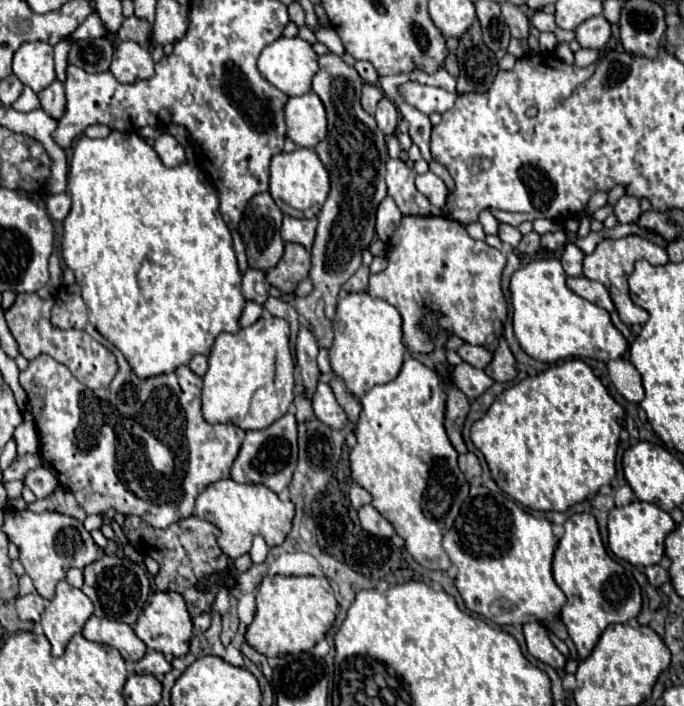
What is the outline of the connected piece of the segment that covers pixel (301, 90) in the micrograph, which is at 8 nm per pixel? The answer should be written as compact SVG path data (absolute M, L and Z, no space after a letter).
M281 36L279 40L275 40L267 48L263 48L257 66L259 66L261 76L267 82L271 82L275 88L279 88L283 94L301 96L301 94L307 94L311 90L311 80L317 72L317 54L313 52L311 44L305 42L303 38L299 38L299 36L295 36L295 38Z

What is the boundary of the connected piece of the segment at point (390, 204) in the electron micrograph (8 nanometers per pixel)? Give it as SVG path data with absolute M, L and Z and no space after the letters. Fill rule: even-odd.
M387 196L379 208L377 208L377 224L375 224L375 232L377 236L383 240L383 242L389 242L389 238L393 236L395 232L395 226L399 224L401 220L401 212L395 204L395 200L391 200L391 196Z

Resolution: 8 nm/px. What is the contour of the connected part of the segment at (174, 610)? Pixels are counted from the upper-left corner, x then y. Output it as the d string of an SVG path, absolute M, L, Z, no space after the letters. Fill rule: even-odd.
M153 592L147 600L147 606L141 610L133 630L149 648L165 654L171 660L175 656L185 656L189 652L193 622L185 608L183 598L177 592Z

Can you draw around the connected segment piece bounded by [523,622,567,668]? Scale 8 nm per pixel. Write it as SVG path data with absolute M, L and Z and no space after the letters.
M531 622L531 624L525 624L523 626L525 630L525 640L527 640L527 648L529 648L529 654L553 668L563 668L566 664L566 658L553 646L551 638L549 638L549 632L545 630L543 624L539 622Z

